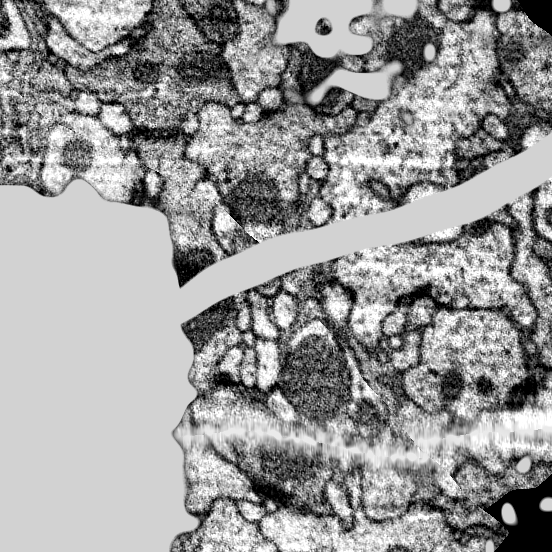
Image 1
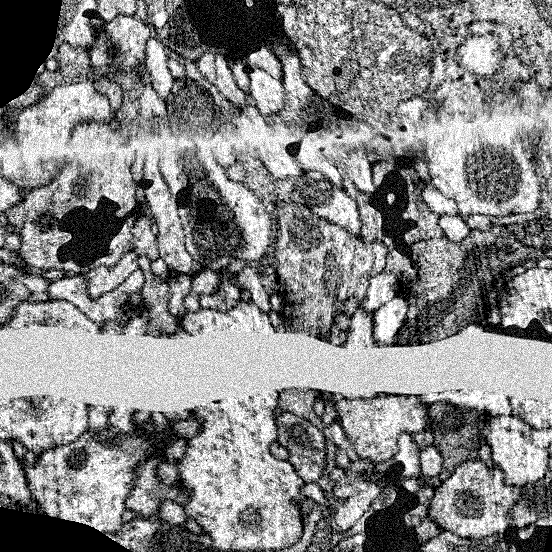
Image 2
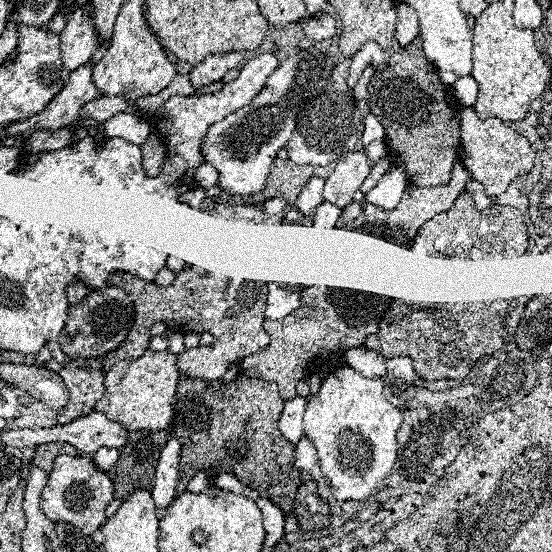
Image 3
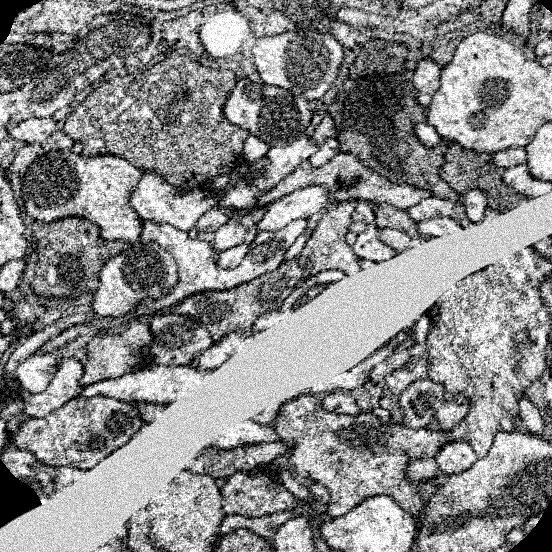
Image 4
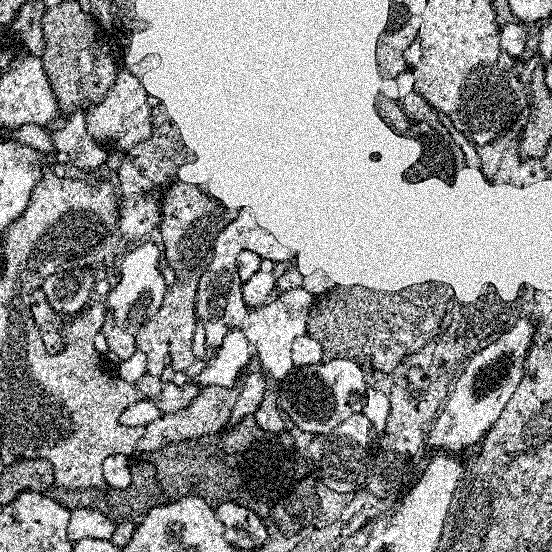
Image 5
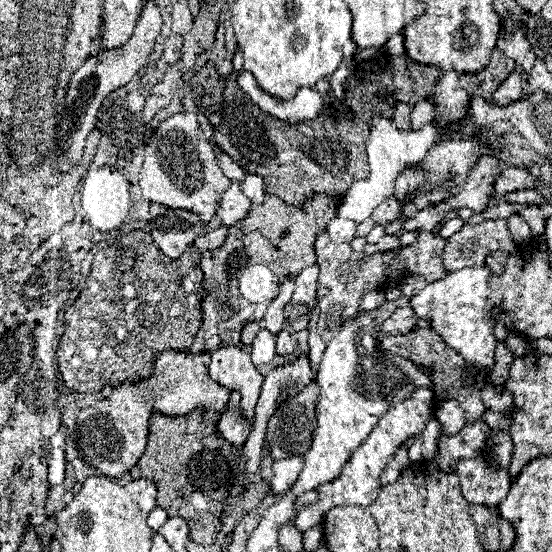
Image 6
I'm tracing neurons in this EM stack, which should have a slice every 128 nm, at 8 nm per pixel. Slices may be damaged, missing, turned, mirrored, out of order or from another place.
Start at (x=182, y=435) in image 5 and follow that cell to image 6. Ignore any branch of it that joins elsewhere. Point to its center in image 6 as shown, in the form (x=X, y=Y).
(x=243, y=276)

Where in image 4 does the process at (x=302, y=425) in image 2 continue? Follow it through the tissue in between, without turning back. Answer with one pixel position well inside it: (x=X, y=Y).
(x=420, y=399)

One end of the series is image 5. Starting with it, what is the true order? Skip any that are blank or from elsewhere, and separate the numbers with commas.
5, 4, 6, 2, 3, 1

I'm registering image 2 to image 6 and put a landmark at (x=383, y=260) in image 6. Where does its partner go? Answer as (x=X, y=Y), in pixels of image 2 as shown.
(x=321, y=327)

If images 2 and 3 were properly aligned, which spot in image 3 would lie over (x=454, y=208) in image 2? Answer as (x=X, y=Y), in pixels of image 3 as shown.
(x=315, y=414)

